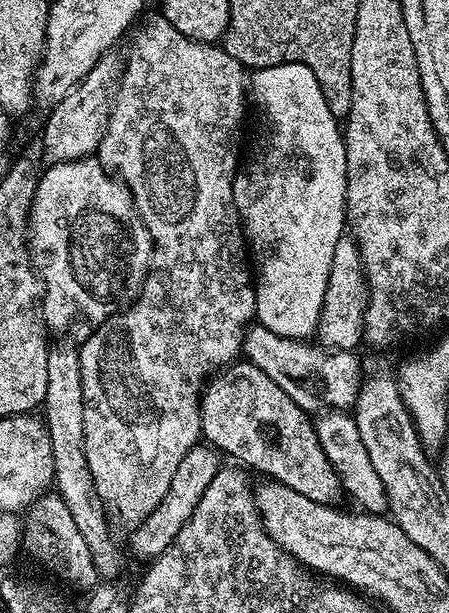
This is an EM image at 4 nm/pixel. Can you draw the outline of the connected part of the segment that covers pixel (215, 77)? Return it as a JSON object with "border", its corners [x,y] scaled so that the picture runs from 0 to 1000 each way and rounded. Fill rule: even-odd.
{"border":[[[363,28],[325,33],[314,41],[312,52],[296,60],[294,78],[285,83],[285,96],[281,90],[274,98],[267,132],[258,137],[249,181],[241,188],[241,209],[223,232],[218,264],[283,305],[294,334],[312,349],[312,359],[325,367],[330,390],[347,401],[347,411],[343,408],[336,411],[339,437],[321,454],[301,494],[256,514],[238,515],[232,529],[209,540],[200,551],[176,561],[183,654],[187,656],[187,737],[196,768],[205,773],[209,806],[225,822],[241,821],[245,832],[261,834],[281,852],[294,853],[292,856],[316,853],[365,816],[405,746],[414,746],[419,734],[448,721],[450,633],[465,615],[479,613],[492,602],[510,597],[537,577],[543,543],[570,520],[570,470],[566,449],[557,440],[557,416],[548,408],[548,382],[535,362],[530,333],[517,325],[521,321],[517,303],[530,287],[526,271],[535,266],[532,220],[543,207],[543,186],[552,181],[552,168],[557,175],[557,129],[548,121],[548,111],[497,75],[432,67],[401,54]]]}

